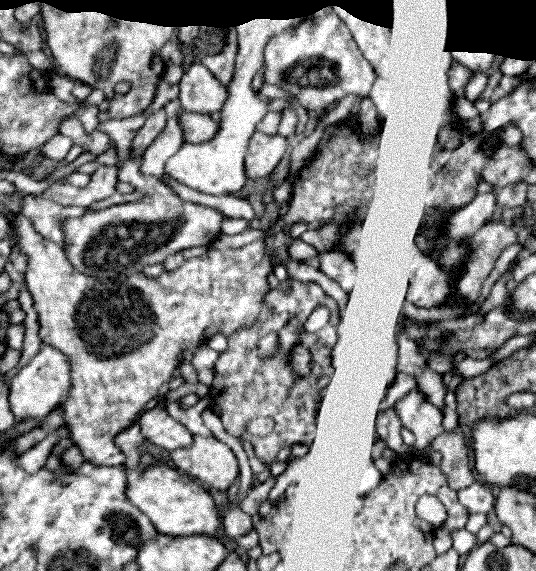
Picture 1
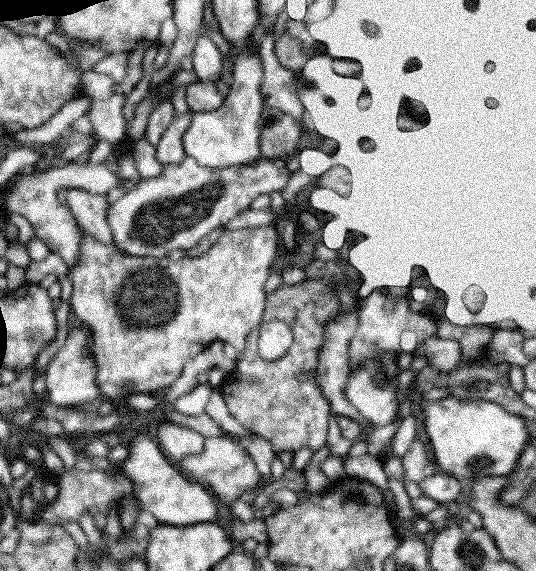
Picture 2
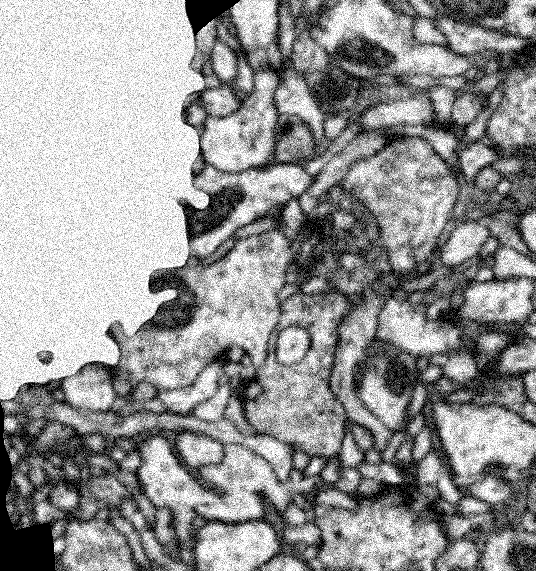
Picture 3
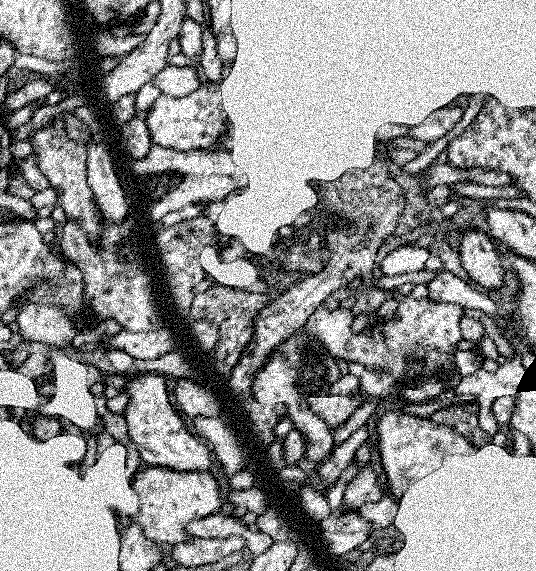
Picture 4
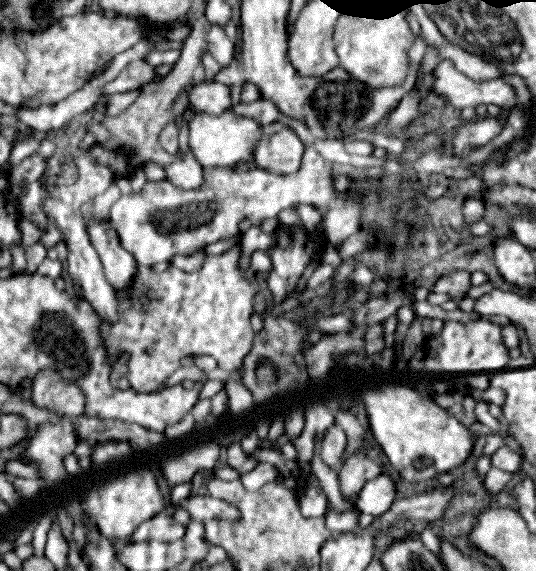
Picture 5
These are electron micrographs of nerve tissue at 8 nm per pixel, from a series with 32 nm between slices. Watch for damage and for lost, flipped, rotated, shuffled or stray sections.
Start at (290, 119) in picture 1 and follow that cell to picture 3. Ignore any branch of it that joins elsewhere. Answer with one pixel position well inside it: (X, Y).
(335, 124)

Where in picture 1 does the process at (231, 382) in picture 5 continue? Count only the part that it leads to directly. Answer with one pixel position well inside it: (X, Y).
(123, 334)

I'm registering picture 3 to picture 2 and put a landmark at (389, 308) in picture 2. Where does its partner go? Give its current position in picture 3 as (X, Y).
(407, 314)

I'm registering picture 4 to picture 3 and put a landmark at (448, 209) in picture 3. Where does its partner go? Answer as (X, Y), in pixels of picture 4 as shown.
(394, 222)

